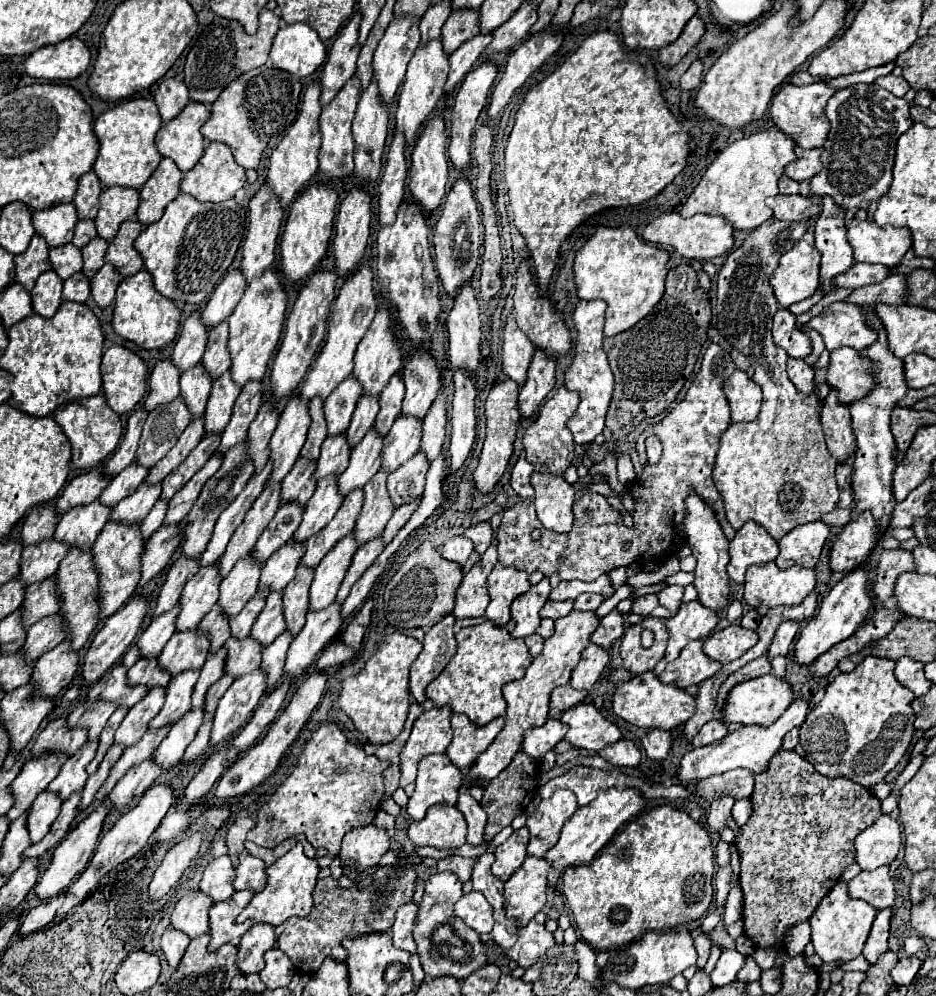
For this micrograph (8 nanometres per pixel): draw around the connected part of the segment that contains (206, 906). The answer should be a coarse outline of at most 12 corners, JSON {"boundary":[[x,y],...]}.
{"boundary":[[201,890],[183,896],[171,926],[197,938],[209,932],[213,900]]}

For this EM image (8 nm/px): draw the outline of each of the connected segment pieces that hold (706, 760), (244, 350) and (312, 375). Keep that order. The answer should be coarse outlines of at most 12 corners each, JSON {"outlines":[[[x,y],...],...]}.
{"outlines":[[[797,698],[771,726],[743,726],[721,742],[689,750],[681,782],[733,768],[767,768],[783,736],[803,724]],[[275,270],[229,316],[231,378],[261,380],[287,294]],[[365,264],[339,290],[299,392],[327,400],[349,378],[375,312]]]}

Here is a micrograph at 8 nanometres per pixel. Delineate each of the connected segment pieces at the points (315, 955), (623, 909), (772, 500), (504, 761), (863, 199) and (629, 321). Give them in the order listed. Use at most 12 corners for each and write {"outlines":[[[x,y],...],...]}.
{"outlines":[[[377,870],[371,888],[317,880],[313,908],[277,946],[299,972],[345,960],[349,934],[387,932],[417,874]],[[639,814],[563,894],[595,950],[701,918],[713,840]],[[807,222],[761,224],[717,276],[717,330],[763,388],[721,436],[729,524],[775,540],[837,508],[819,396],[769,322]],[[573,610],[523,680],[503,686],[505,726],[467,782],[493,780],[525,730],[545,724],[549,694],[569,682],[601,618]],[[837,90],[811,194],[867,210],[891,186],[903,98]],[[631,226],[577,250],[577,294],[607,302],[605,336],[661,300],[669,256]]]}

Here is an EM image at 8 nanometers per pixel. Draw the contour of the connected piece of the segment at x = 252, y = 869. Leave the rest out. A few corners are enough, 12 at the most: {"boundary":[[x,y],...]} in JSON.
{"boundary":[[249,852],[235,868],[235,890],[265,888],[265,864]]}

